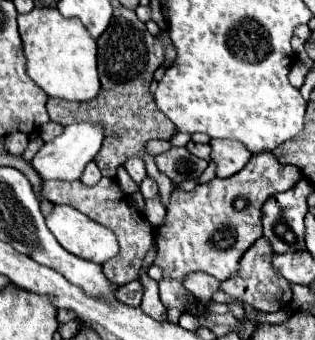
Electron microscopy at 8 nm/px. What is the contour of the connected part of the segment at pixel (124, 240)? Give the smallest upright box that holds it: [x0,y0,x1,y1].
[42,177,154,285]

